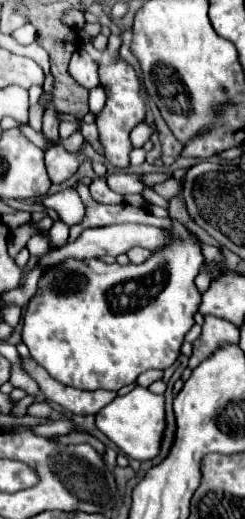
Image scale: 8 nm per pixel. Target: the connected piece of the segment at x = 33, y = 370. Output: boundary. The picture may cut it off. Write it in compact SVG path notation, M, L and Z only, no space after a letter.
M23 360L23 364L25 364L25 370L39 384L43 396L47 400L53 400L61 408L69 410L71 414L83 414L83 416L85 414L97 414L101 408L105 408L117 396L117 392L109 392L109 390L87 392L87 390L65 386L65 384L57 382L55 378L51 378L45 372L45 368L41 368L39 364L29 362L29 360Z

